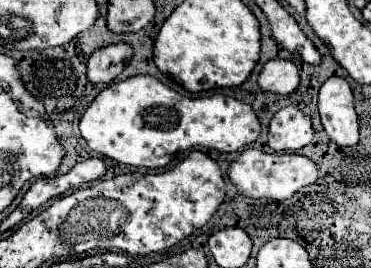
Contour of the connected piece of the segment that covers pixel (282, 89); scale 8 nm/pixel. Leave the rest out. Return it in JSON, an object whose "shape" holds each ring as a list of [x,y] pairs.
{"shape":[[[272,59],[264,65],[258,83],[264,91],[272,91],[278,95],[292,93],[300,83],[300,71],[292,59]]]}

